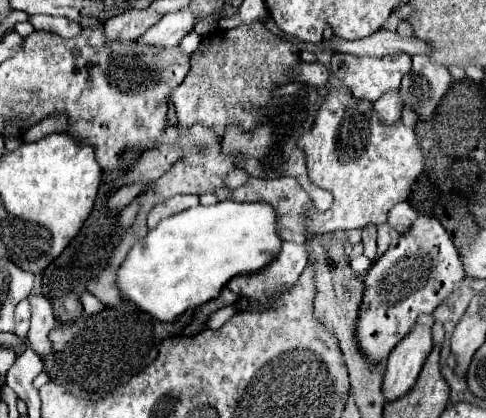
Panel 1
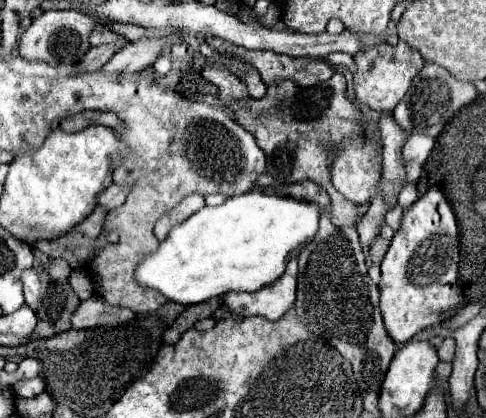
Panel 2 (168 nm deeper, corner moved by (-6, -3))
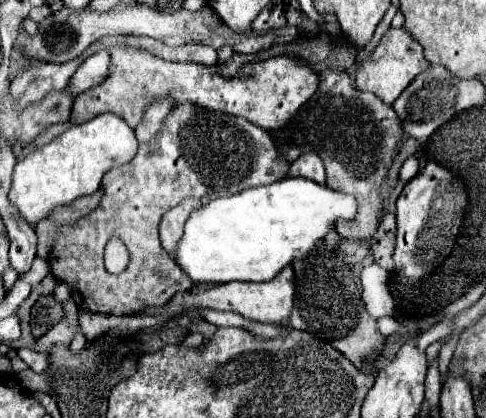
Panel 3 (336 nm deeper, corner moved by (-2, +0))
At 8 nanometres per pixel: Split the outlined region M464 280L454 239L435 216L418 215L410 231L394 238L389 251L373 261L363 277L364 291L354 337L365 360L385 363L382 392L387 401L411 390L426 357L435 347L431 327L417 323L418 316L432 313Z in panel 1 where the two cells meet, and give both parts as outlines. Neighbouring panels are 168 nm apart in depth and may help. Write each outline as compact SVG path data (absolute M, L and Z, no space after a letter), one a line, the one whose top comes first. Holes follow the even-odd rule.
M418 215L410 231L394 238L389 251L375 259L363 277L362 303L354 330L359 354L372 364L387 361L392 349L417 324L418 316L432 313L464 280L451 234L437 217Z
M417 323L392 349L384 362L382 392L387 401L394 401L411 390L433 347L431 327Z

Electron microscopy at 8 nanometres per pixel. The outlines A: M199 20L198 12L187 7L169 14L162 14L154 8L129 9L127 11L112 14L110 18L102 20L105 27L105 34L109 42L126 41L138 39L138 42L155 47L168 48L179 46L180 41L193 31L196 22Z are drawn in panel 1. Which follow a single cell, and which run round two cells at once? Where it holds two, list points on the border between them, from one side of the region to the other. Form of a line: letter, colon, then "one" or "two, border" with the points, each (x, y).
A: two, border (163, 14), (159, 20), (137, 38)

